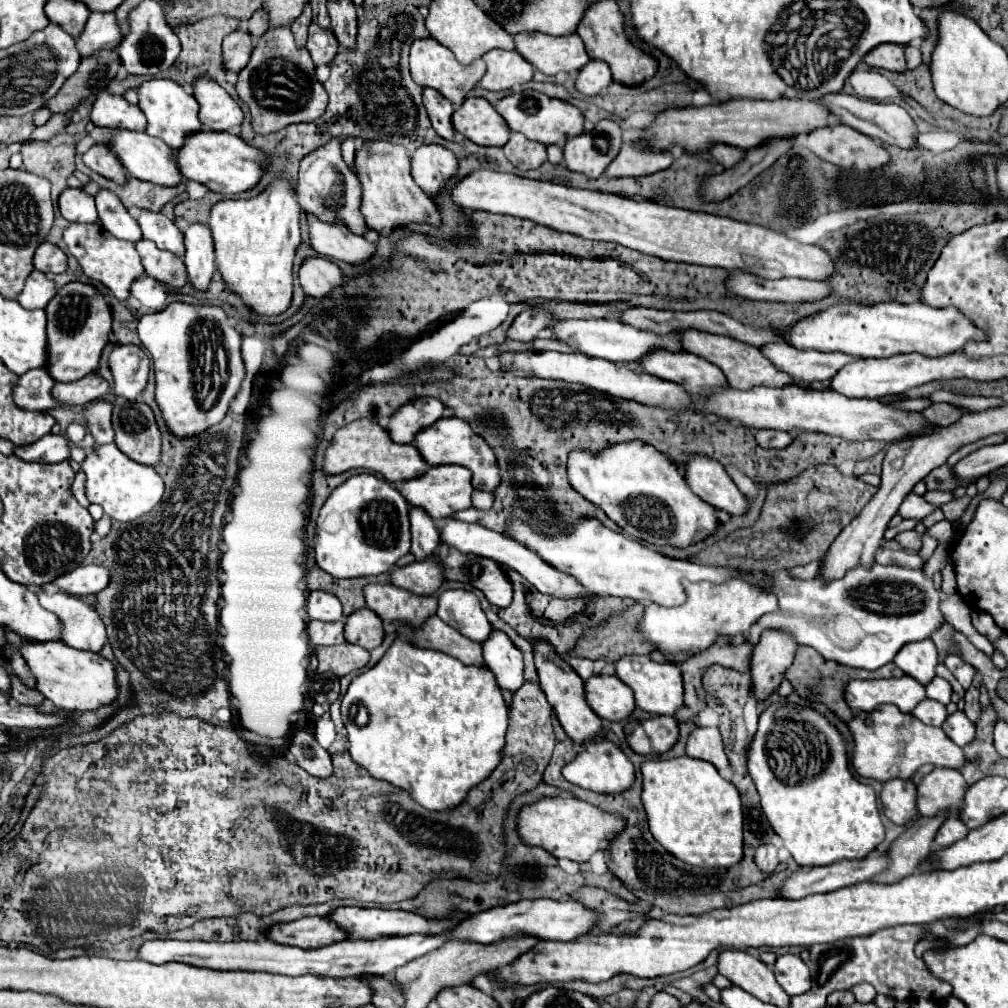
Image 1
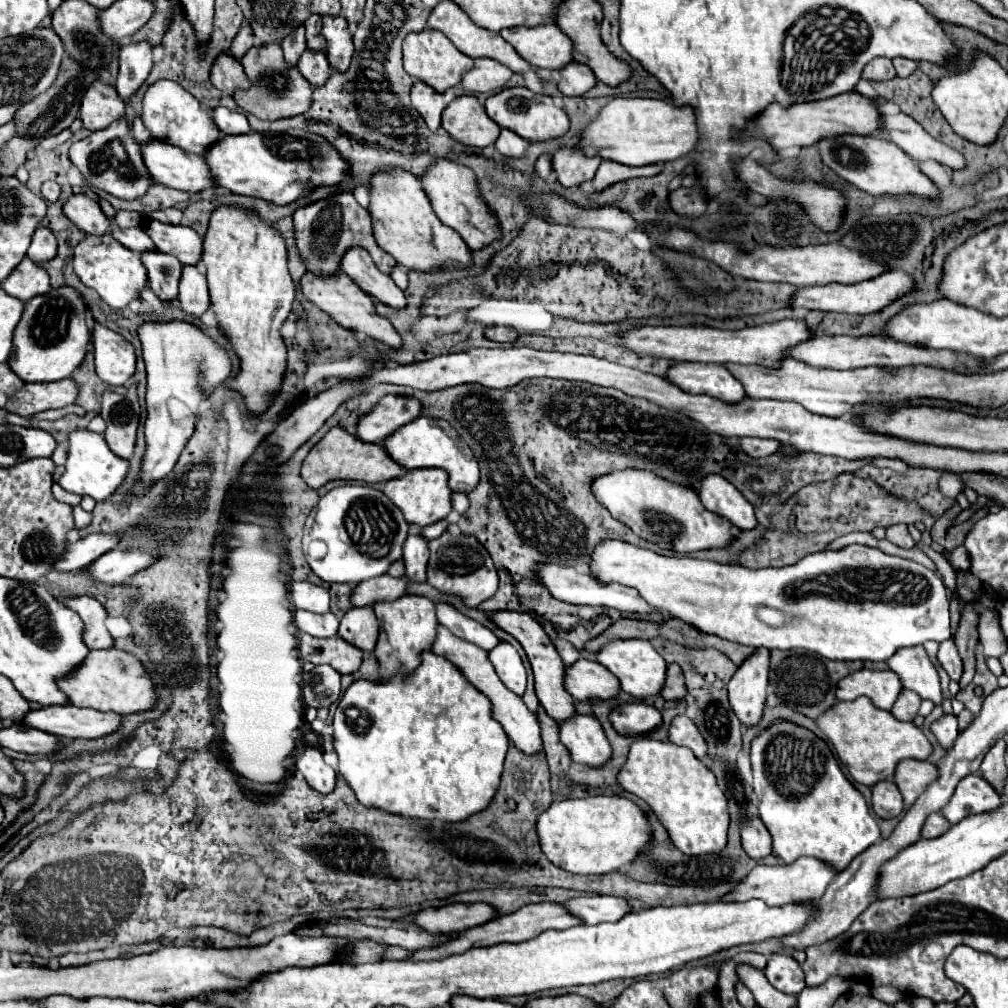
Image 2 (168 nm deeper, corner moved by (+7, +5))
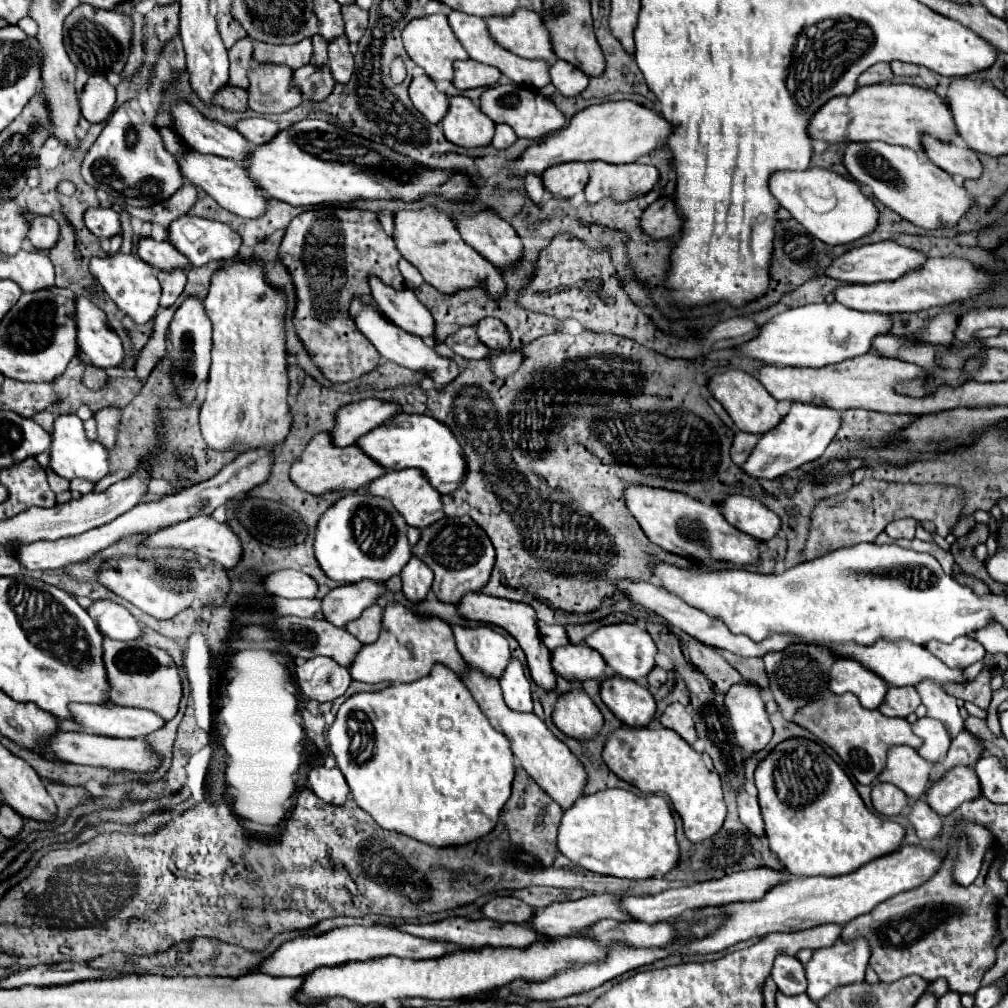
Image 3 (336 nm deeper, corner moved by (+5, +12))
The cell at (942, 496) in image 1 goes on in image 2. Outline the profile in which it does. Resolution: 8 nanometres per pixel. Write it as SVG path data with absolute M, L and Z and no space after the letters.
M943 473L939 485L941 485L941 493L943 493L945 497L953 497L953 499L965 489L963 479L959 479L959 477L953 475L953 473Z

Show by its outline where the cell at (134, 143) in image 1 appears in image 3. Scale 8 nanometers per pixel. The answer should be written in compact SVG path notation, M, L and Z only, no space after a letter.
M189 150L189 152L181 154L177 164L179 164L183 178L187 178L193 186L205 190L211 198L215 198L215 202L221 208L225 208L241 218L259 218L263 214L265 196L259 194L259 188L255 188L255 182L247 176L247 170L241 166L241 162L231 160L231 158L213 156L213 154L201 154L197 150Z

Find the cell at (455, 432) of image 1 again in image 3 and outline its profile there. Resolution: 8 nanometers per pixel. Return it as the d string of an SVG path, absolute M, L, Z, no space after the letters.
M399 412L395 414L395 420L389 420L389 424L373 428L365 438L359 438L357 446L363 448L367 456L383 464L387 470L403 470L413 466L421 468L441 494L455 492L455 488L459 488L463 476L467 474L467 462L461 444L457 442L447 424L431 416Z

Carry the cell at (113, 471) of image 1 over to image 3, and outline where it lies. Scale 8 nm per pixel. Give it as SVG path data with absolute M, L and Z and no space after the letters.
M67 414L67 416L59 416L55 420L53 444L51 444L51 462L49 464L51 464L53 472L59 474L61 478L67 478L67 480L83 478L83 480L99 482L103 476L109 474L109 450L101 442L87 438L83 422L79 416Z

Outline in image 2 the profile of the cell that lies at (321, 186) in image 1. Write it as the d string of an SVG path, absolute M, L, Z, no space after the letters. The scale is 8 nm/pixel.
M339 193L325 201L299 207L293 215L293 225L301 261L305 261L307 271L313 275L335 275L337 269L341 271L341 259L349 247L363 247L377 263L379 271L387 275L397 265L397 261L377 245L367 209L363 209L351 193Z

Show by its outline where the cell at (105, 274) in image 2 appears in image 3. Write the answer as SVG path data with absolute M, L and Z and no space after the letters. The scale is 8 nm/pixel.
M115 252L115 254L107 254L103 258L97 258L97 256L91 258L89 272L103 286L103 290L117 304L117 308L121 312L129 314L137 324L143 324L155 316L155 312L159 308L161 288L159 288L159 280L157 280L157 270L151 264L143 262L141 258L137 258L133 254Z

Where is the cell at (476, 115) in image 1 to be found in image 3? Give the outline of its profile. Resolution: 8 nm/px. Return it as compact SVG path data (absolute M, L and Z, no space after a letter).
M465 96L451 98L449 112L441 120L441 124L445 138L463 148L487 146L491 144L495 134L493 120L485 116L481 108Z

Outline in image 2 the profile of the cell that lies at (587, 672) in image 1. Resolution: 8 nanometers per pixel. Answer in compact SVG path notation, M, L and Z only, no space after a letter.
M555 639L553 645L555 645L555 649L557 649L557 653L559 653L559 657L563 659L565 665L573 665L573 663L579 659L579 651L577 651L569 641L565 641L565 639Z

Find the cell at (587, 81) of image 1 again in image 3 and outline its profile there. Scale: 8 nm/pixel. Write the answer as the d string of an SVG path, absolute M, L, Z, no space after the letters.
M557 60L549 72L551 82L563 96L577 96L589 84L589 76L565 60Z

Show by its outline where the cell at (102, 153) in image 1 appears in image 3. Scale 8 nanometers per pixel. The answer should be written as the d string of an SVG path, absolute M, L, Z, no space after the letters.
M135 98L127 100L111 114L99 138L85 152L81 162L81 176L93 188L101 188L109 196L125 200L125 204L131 206L145 206L155 204L155 200L167 200L167 196L171 196L171 192L183 184L175 156L163 148L155 124L145 118Z

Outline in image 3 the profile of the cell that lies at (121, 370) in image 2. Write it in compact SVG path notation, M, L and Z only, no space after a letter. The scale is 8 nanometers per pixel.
M83 296L77 298L77 344L79 344L79 350L89 356L91 364L95 364L103 370L119 368L123 358L125 358L123 342L117 336L117 332L107 324L105 312L101 308L97 308L91 300L83 298Z

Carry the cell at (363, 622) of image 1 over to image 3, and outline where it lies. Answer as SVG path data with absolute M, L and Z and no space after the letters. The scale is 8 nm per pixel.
M377 604L369 606L367 610L363 610L363 614L357 620L351 620L345 626L345 630L351 632L363 644L371 644L381 634L381 616L383 616L383 608L381 606L377 606Z

